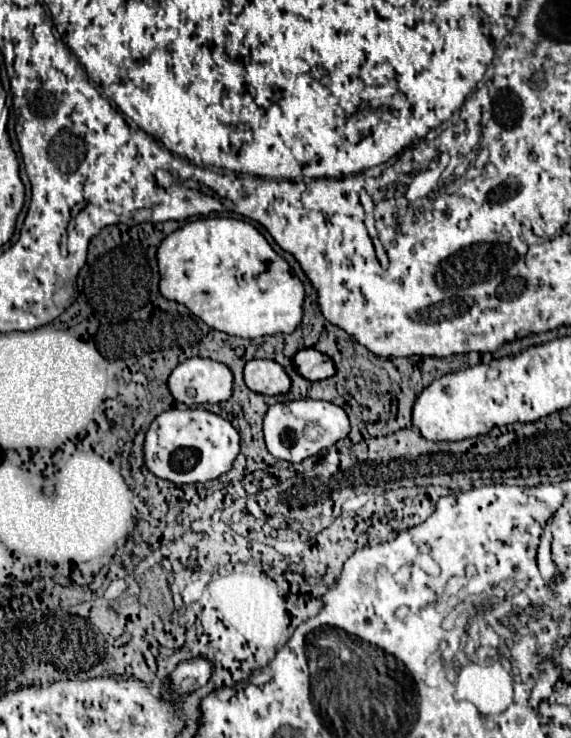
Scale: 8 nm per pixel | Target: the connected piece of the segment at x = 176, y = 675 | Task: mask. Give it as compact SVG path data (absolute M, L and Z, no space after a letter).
M198 656L192 660L180 662L178 668L172 672L170 680L180 694L188 694L188 692L204 686L210 680L212 672L214 672L214 662Z

